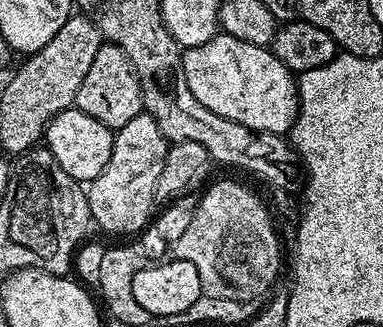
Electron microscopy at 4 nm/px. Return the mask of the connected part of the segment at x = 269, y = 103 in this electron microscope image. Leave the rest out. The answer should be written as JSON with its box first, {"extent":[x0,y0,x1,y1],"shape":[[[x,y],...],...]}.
{"extent":[183,33,299,135],"shape":[[[216,33],[205,44],[189,46],[183,50],[183,71],[189,84],[189,92],[209,108],[209,112],[217,112],[217,116],[225,116],[237,124],[245,124],[250,130],[267,130],[271,134],[286,135],[299,116],[299,88],[293,71],[266,46],[245,44],[245,40],[237,40],[237,36]]]}

